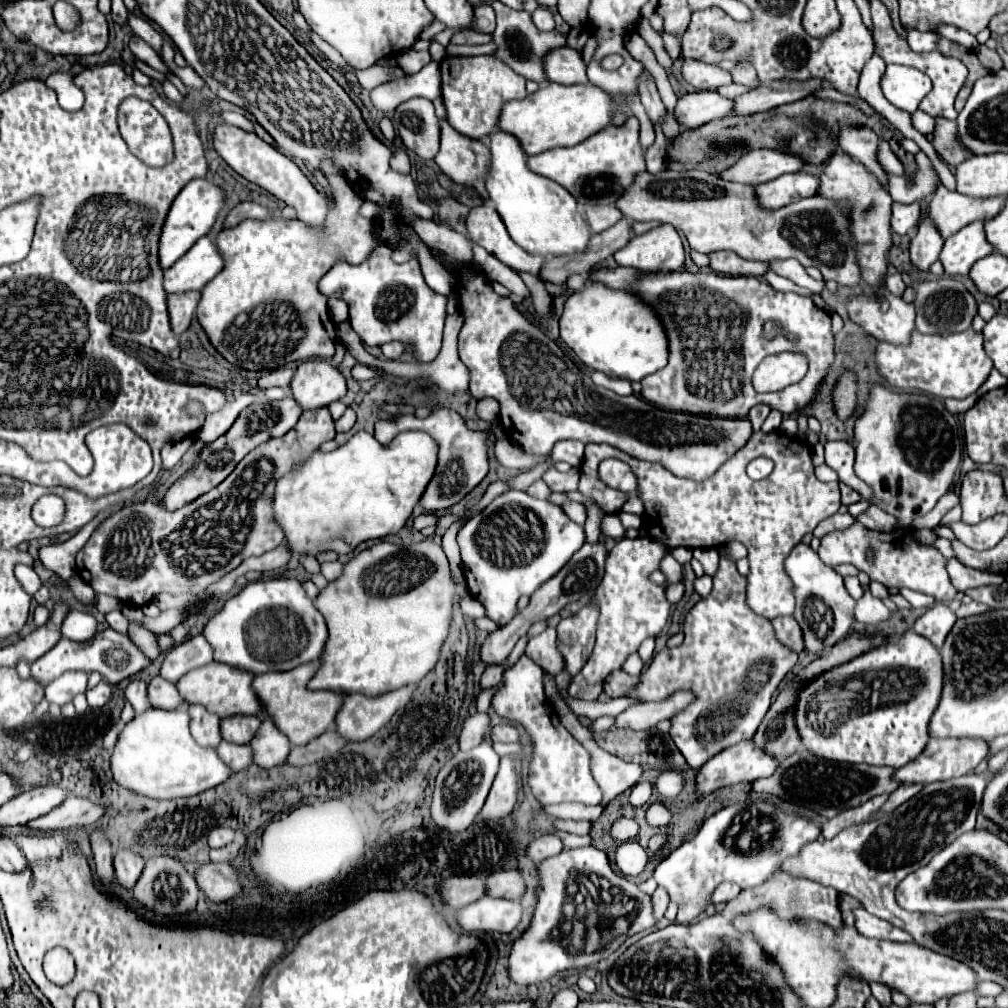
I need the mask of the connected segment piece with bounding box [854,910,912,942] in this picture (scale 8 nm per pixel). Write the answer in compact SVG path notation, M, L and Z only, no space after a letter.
M854 910L856 916L856 930L866 938L878 938L878 940L892 940L892 942L912 942L912 936L896 926L892 926L886 920L880 920L878 916L868 914L866 910Z

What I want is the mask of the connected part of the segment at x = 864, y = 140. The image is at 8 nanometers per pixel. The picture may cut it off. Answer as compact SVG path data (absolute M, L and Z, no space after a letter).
M842 126L840 130L840 150L854 158L858 164L862 164L866 170L870 170L878 182L888 188L888 174L880 166L878 160L878 144L880 138L874 134L874 130L868 128L850 128Z

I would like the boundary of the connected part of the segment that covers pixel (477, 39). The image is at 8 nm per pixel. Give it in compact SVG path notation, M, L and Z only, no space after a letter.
M472 29L462 30L459 33L455 33L451 39L451 43L455 45L482 45L492 41L491 34L483 34L476 32Z

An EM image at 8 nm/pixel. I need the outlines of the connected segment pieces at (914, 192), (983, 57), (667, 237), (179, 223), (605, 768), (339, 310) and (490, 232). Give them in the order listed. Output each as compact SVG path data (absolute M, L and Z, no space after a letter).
M924 152L916 154L916 166L918 166L916 172L908 178L904 176L890 178L890 196L894 202L912 204L938 190L940 176Z
M978 46L976 54L978 54L980 62L982 62L990 72L996 72L996 70L1002 68L1002 60L1000 60L1000 56L996 54L996 50L990 50L990 48L986 48L986 46Z
M662 224L642 236L634 236L626 248L614 254L618 266L644 272L674 272L684 266L686 252L680 234L670 224Z
M196 178L196 180L190 180L182 190L180 194L176 196L168 216L166 216L166 222L164 222L164 228L162 228L162 238L160 238L160 262L162 262L162 268L170 268L178 258L182 258L190 246L206 236L220 210L224 208L226 204L226 192L222 188L218 188L216 184L208 182L206 178Z
M580 726L580 732L582 732L582 738L578 738L578 740L582 740L582 744L592 754L592 772L594 772L594 778L598 780L600 788L604 790L604 796L606 796L604 804L608 804L612 798L634 788L640 782L640 778L642 778L640 764L624 762L624 760L612 756L610 752L602 750L586 726Z
M330 296L330 298L328 298L328 308L330 308L330 314L332 314L332 320L334 320L334 322L348 320L348 304L346 304L344 300Z
M492 204L472 208L466 218L466 228L468 228L468 236L476 244L486 248L492 256L496 256L500 262L504 262L512 270L530 272L534 276L538 276L538 272L542 272L542 264L546 262L546 258L526 254L524 248L520 248L510 238L502 218L492 208Z

